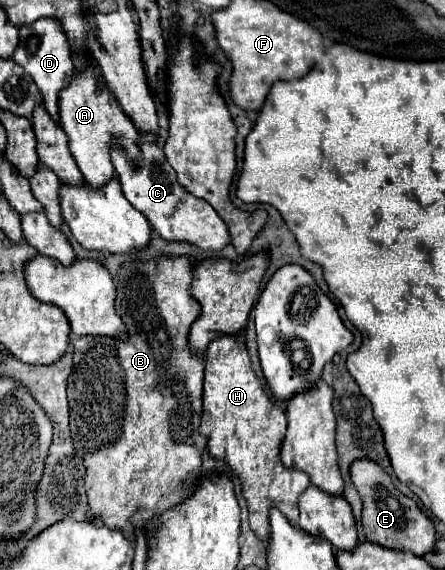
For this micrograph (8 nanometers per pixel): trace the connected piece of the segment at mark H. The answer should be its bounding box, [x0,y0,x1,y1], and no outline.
[200,337,310,541]

